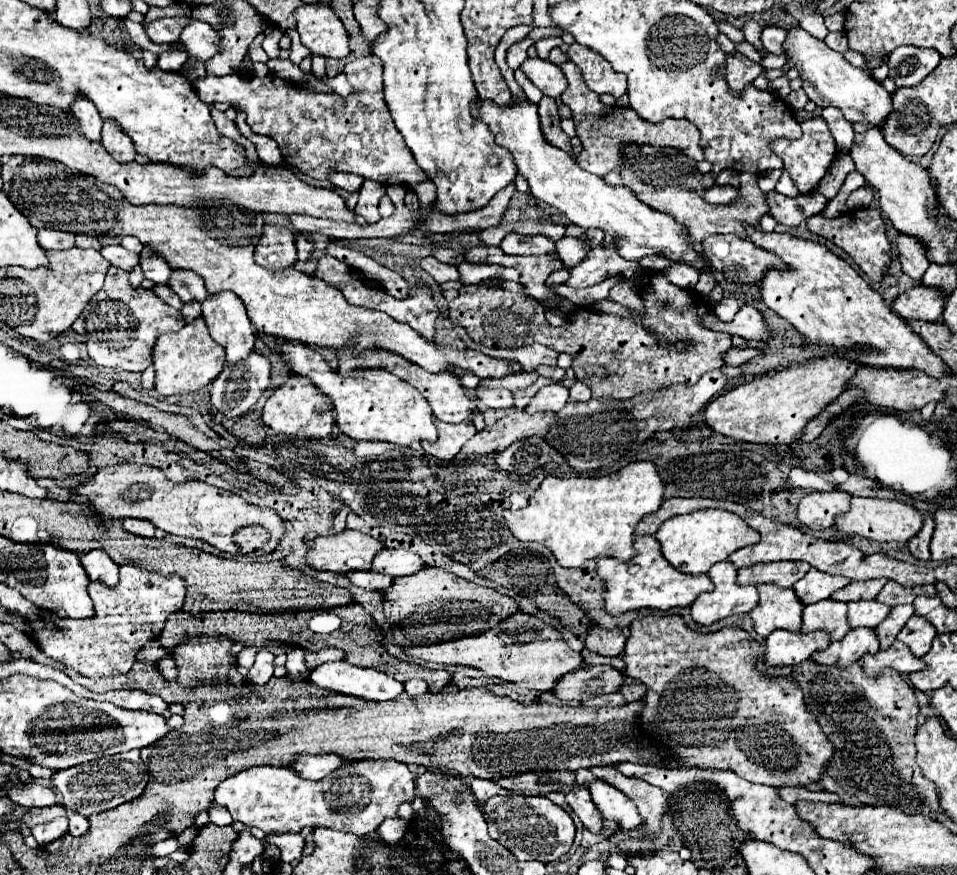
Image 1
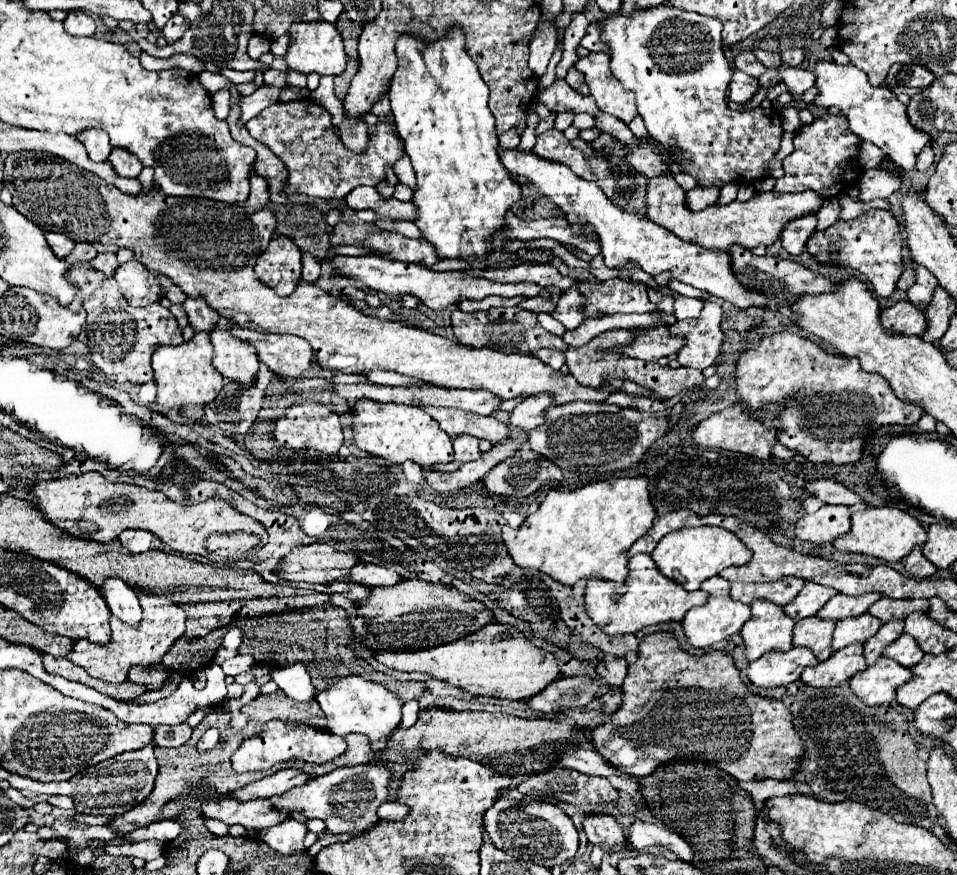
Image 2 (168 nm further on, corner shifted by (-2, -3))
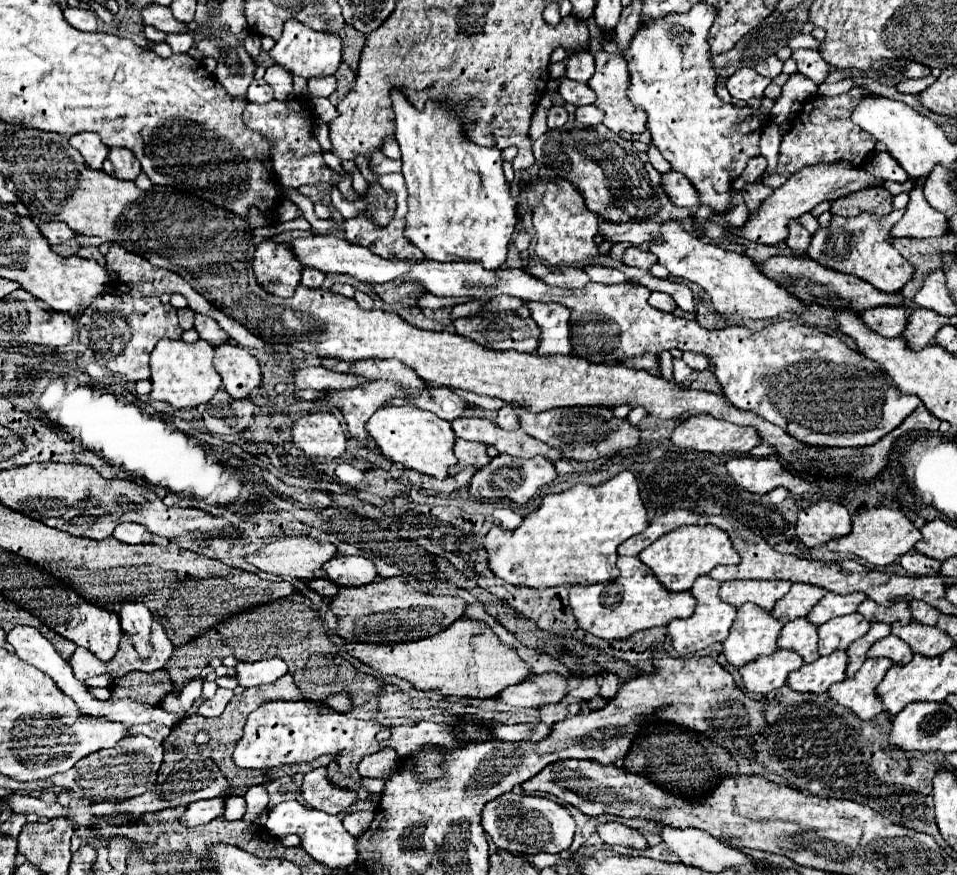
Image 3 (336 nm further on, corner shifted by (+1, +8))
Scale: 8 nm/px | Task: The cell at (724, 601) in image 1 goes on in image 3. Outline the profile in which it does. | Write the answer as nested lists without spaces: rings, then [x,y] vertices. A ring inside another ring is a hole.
[[[709,575],[697,577],[697,581],[691,587],[691,593],[697,597],[695,613],[691,617],[687,617],[687,619],[677,619],[677,621],[667,625],[667,631],[669,631],[669,635],[673,639],[673,647],[677,649],[679,655],[691,655],[691,653],[695,653],[699,649],[705,649],[707,645],[711,645],[715,641],[725,641],[727,639],[729,627],[737,617],[735,615],[737,609],[733,605],[721,601],[719,587],[721,587],[721,583],[713,581],[713,577],[709,577]]]

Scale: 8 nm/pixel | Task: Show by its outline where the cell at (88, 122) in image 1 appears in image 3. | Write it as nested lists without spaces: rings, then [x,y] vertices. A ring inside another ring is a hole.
[[[77,133],[69,137],[69,143],[83,155],[85,163],[91,169],[101,169],[101,163],[107,159],[109,147],[101,145],[101,139],[97,137],[97,133]]]

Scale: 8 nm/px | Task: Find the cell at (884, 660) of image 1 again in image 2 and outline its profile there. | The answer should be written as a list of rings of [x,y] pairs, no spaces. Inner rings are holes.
[[[880,656],[880,660],[866,668],[864,672],[858,672],[850,680],[850,690],[866,704],[866,706],[892,706],[896,688],[912,678],[912,672],[908,668],[900,668],[894,660],[888,660],[886,656]]]

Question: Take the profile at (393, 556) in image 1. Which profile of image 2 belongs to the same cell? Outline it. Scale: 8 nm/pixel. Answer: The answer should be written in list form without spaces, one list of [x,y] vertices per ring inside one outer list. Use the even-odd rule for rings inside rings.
[[[356,564],[348,574],[352,582],[362,586],[372,586],[372,588],[392,586],[398,584],[400,580],[400,576],[392,568],[382,568],[376,564]]]

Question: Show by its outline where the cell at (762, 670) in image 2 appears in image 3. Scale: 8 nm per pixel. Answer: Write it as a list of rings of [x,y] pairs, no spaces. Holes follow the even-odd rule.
[[[777,649],[769,657],[757,657],[757,661],[749,661],[749,665],[741,667],[739,673],[747,691],[769,693],[783,687],[787,675],[801,665],[803,661],[801,657],[797,657],[797,653],[793,653],[791,649]]]

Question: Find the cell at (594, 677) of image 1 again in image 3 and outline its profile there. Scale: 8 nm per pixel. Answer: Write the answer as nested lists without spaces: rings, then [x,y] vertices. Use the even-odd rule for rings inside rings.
[[[559,673],[531,675],[527,681],[511,685],[499,697],[513,707],[541,707],[545,703],[555,703],[565,697],[567,677]]]

